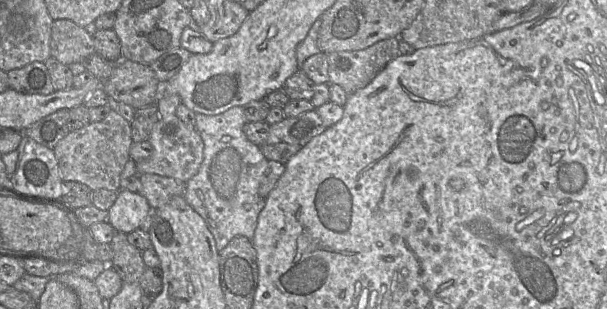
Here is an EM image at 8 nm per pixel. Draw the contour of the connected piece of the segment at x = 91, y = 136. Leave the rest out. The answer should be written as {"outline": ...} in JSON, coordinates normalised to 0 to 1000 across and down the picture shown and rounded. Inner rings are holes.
{"outline":[[[188,353],[165,395],[114,427],[89,476],[104,589],[132,589],[152,618],[176,612],[199,615],[199,560],[214,515],[213,489],[219,463],[216,398]]]}

